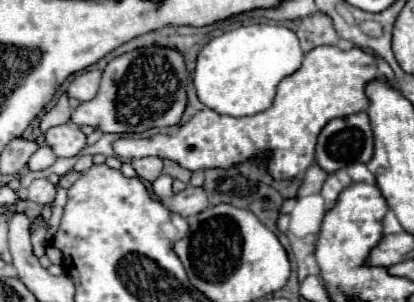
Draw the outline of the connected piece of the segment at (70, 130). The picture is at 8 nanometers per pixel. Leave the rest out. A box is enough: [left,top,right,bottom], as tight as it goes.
[45,124,85,158]

